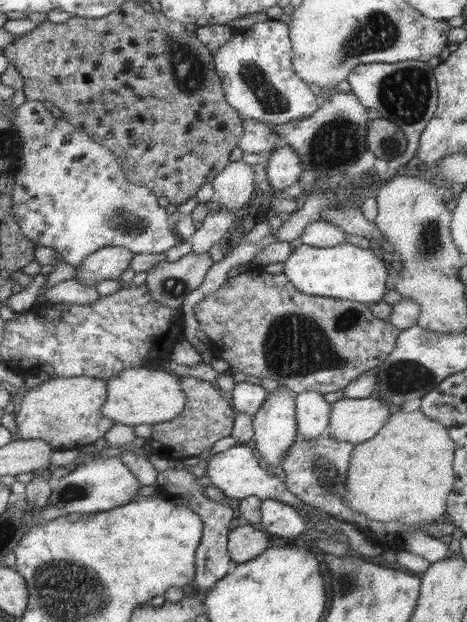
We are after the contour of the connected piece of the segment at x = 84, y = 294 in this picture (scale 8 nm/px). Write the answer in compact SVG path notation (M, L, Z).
M74 278L57 283L46 291L45 296L51 304L88 305L100 299L95 288L82 285Z

